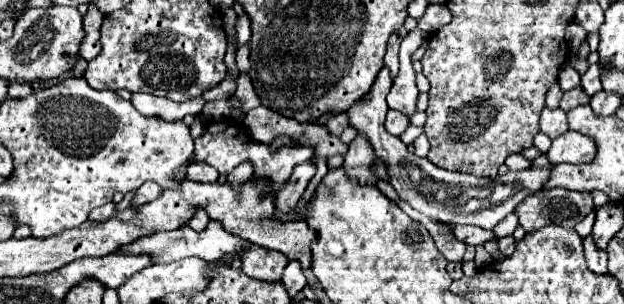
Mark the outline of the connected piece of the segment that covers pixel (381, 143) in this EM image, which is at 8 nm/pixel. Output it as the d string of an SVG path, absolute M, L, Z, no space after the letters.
M382 67L372 89L362 99L358 99L346 113L348 113L350 127L354 127L358 133L366 135L372 149L376 151L376 157L386 161L390 185L396 189L398 197L402 201L406 201L412 209L416 209L416 211L420 211L420 213L424 213L436 221L442 221L442 223L478 225L482 229L494 229L494 225L498 221L502 221L528 193L540 191L540 185L544 181L548 181L548 173L552 171L552 165L546 165L542 169L530 167L530 169L518 171L518 177L510 177L512 173L508 173L508 179L514 181L514 195L510 195L504 201L496 201L494 193L496 193L496 187L504 181L504 177L490 179L490 177L474 177L474 175L464 175L464 173L452 173L452 171L444 171L444 169L436 167L428 159L416 157L414 153L408 151L408 147L398 137L390 135L384 127L386 113L388 113L386 95L390 93L390 87L392 87L390 69Z

